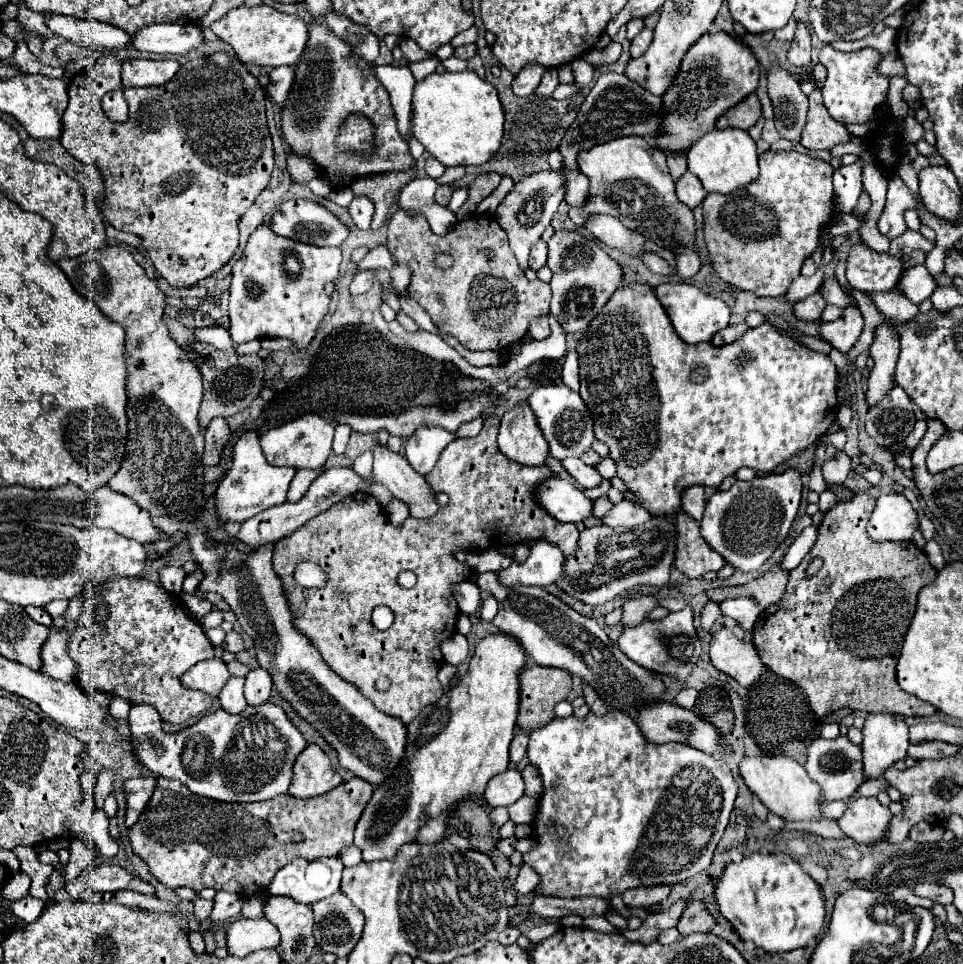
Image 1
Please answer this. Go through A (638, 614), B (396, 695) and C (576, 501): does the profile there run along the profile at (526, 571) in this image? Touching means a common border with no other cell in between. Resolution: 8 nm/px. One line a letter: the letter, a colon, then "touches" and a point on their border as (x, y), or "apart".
A: apart
B: touches (551, 543)
C: apart

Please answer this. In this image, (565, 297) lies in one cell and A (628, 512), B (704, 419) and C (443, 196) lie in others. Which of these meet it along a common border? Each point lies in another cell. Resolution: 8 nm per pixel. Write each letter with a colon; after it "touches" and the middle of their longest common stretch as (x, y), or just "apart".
A: apart
B: touches (603, 308)
C: apart

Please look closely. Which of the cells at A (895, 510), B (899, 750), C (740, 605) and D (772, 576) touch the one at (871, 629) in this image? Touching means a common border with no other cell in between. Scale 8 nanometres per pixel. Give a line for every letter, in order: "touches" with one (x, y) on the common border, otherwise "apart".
A: touches (879, 540)
B: touches (887, 711)
C: touches (757, 620)
D: touches (783, 594)

